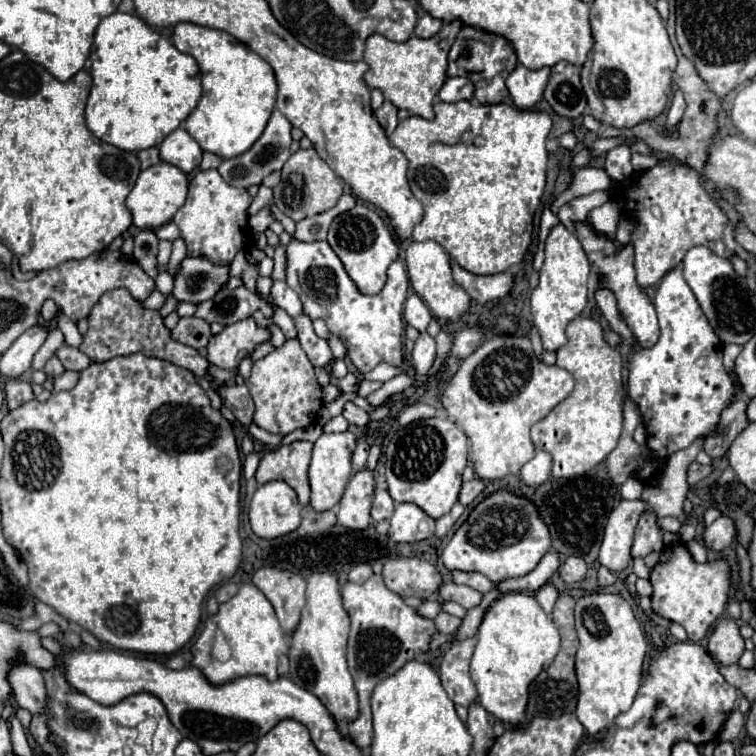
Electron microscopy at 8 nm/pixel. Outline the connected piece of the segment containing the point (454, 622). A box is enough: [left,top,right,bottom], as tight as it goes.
[435,611,461,633]

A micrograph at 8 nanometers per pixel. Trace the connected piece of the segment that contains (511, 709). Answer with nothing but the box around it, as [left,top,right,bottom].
[471,593,559,727]

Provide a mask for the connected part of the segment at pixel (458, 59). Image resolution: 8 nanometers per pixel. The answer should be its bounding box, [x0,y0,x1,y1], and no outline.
[447,27,519,105]

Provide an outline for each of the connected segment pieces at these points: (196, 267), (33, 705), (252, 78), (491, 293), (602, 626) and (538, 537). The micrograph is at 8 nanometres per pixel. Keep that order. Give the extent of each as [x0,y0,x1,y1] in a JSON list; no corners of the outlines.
[[173,257,229,303],[9,663,47,715],[173,23,277,159],[451,261,515,303],[575,593,647,735],[441,489,551,581]]

